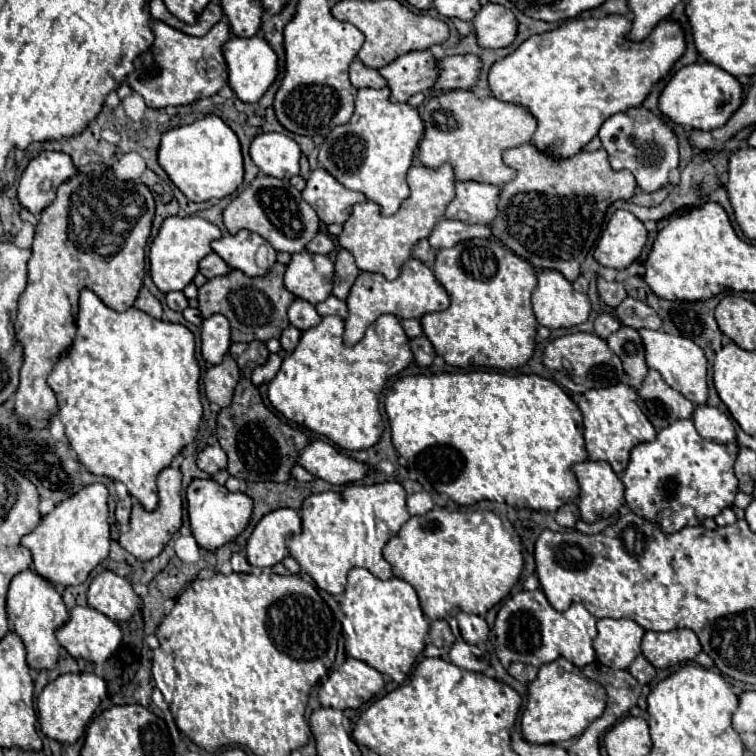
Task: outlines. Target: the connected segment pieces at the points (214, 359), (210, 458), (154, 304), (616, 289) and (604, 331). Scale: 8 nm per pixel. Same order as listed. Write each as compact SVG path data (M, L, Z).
M213 314L201 326L201 354L209 364L219 364L229 352L229 320L223 314Z
M207 446L199 452L197 466L207 474L215 474L227 466L227 454L219 446Z
M143 288L139 292L139 296L135 300L135 308L143 310L145 314L149 314L153 318L161 318L161 304L159 304L159 300L147 288Z
M599 278L597 290L599 290L601 300L603 300L607 306L611 306L611 308L617 308L617 306L627 298L627 292L625 292L625 288L623 288L621 282L607 282L607 280Z
M607 312L599 314L597 320L595 320L595 334L597 334L599 338L609 338L609 336L611 336L613 332L617 332L619 328L621 328L621 322L619 322L615 316L607 314Z

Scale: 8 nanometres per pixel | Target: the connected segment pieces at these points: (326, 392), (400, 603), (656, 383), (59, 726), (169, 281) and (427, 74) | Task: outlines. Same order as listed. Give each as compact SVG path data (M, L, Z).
M387 314L379 316L365 332L365 336L351 348L343 344L343 320L337 316L325 316L319 326L305 330L301 334L299 346L283 360L281 370L267 386L269 402L291 422L305 426L321 436L327 436L333 444L343 450L367 450L379 442L383 432L383 422L379 414L379 394L387 378L399 374L413 362L409 350L409 340L401 330L399 318Z
M353 568L347 576L345 591L333 596L342 610L340 622L347 654L381 674L391 676L397 684L403 684L411 674L415 660L423 652L425 636L429 632L427 616L419 606L413 586L401 578L379 580L365 568Z
M649 370L643 380L643 386L637 390L637 404L645 410L645 416L655 426L655 430L663 430L679 418L691 418L695 406L683 394L667 386L657 370Z
M79 672L79 674L61 674L53 682L49 682L37 698L39 710L39 726L47 738L53 738L61 744L73 744L87 728L93 712L99 708L101 698L107 692L107 684L103 678Z
M199 216L165 218L159 228L159 234L155 236L155 240L151 242L151 248L149 248L149 272L151 272L153 284L163 294L173 292L173 290L183 290L197 274L199 260L211 252L209 244L217 238L221 238L221 230L215 224L211 224Z
M409 52L379 68L377 72L387 80L391 102L407 102L415 92L427 92L437 80L437 60L425 52Z

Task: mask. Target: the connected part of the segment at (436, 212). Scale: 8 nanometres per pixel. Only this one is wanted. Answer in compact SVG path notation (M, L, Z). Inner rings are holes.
M449 164L437 170L425 166L411 166L407 172L407 184L411 194L393 216L381 216L379 206L373 202L353 206L353 212L343 224L343 232L337 236L337 242L353 254L359 270L379 272L387 280L395 280L399 276L401 264L411 258L413 244L431 234L433 226L443 218L445 206L453 200L455 180L453 168Z

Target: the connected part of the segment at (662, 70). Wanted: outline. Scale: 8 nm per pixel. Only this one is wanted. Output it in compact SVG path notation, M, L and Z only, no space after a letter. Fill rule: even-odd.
M623 16L577 18L563 22L557 30L527 38L515 52L489 68L491 96L503 102L523 106L535 116L537 130L533 136L533 146L537 150L547 152L553 158L569 158L581 152L581 148L593 136L597 136L597 130L609 116L641 106L651 88L671 70L671 66L685 52L683 28L673 20L659 22L653 32L641 42L629 42L625 38L629 26L631 22Z

